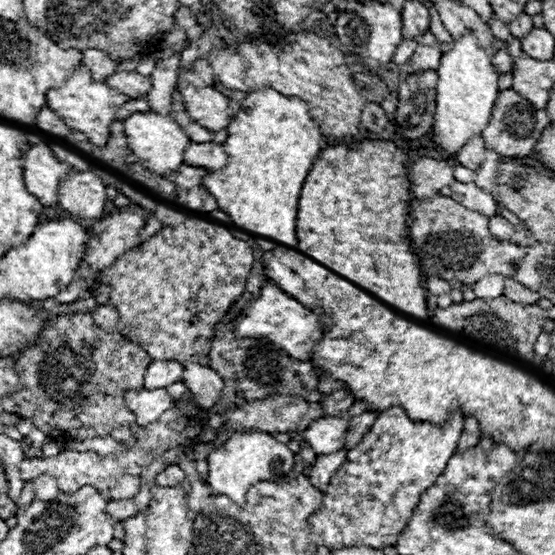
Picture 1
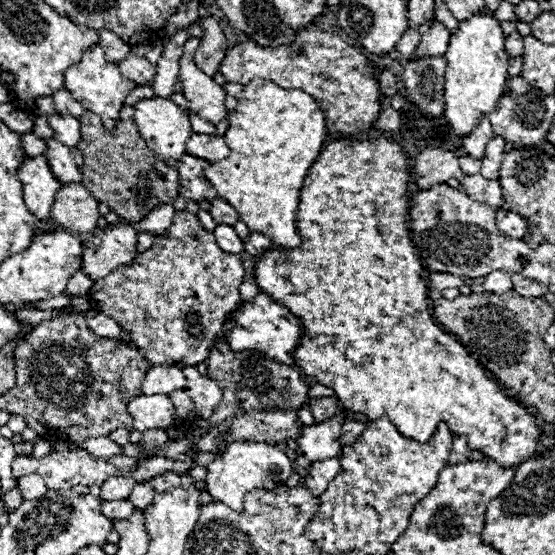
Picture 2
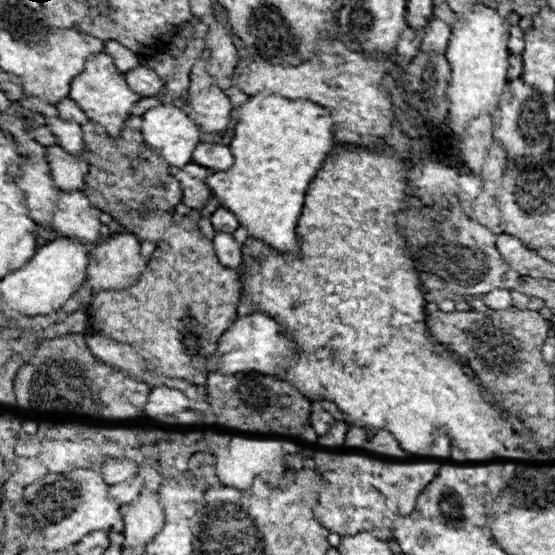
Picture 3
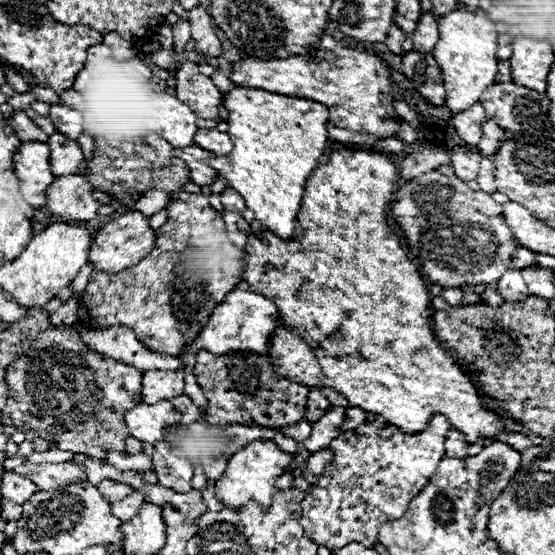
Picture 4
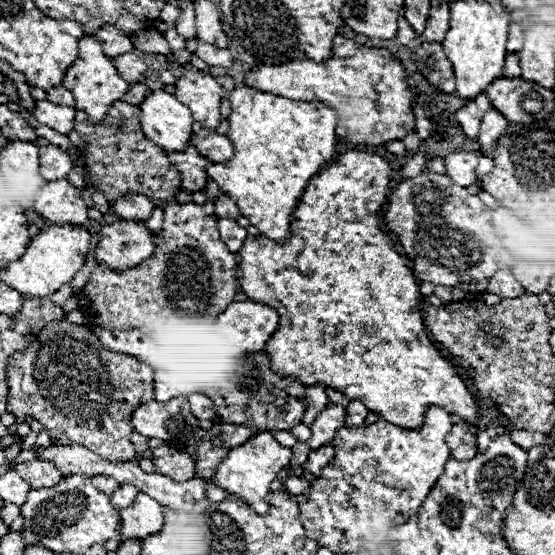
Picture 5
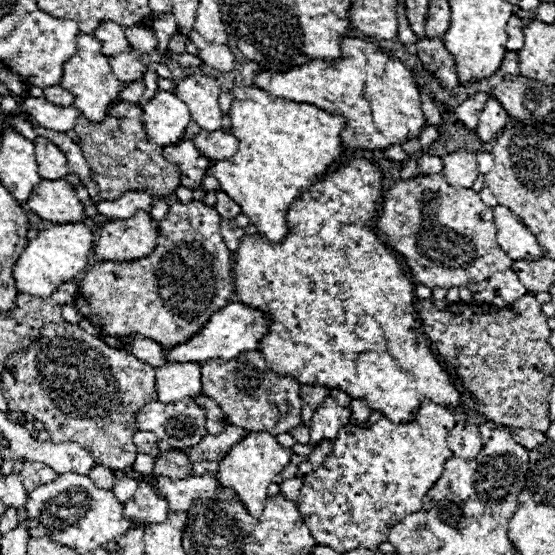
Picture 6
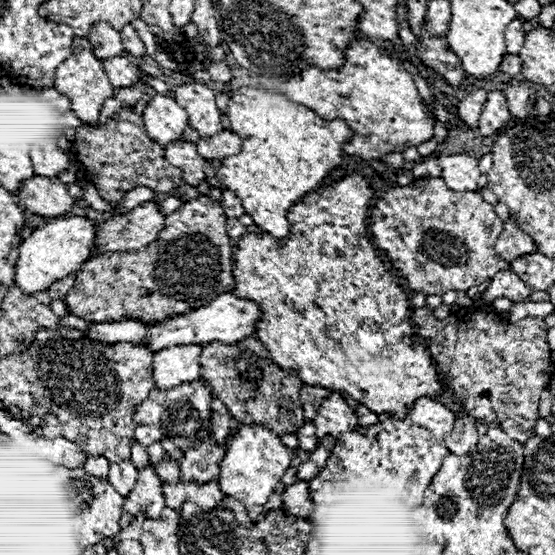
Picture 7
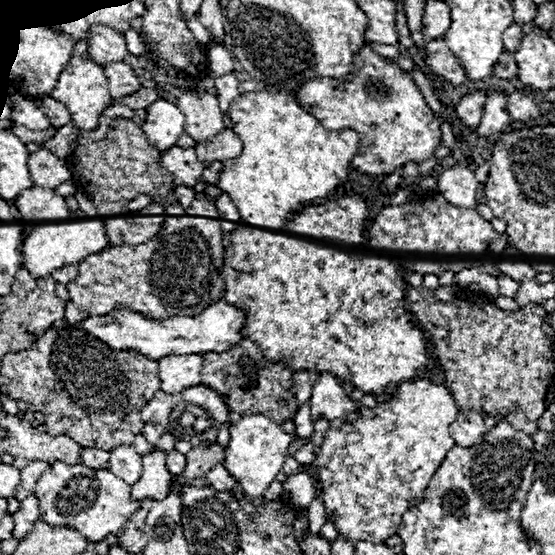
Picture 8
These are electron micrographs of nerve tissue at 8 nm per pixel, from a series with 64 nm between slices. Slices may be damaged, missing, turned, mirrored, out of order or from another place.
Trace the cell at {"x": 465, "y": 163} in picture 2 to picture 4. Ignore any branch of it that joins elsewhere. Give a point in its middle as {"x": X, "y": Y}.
{"x": 466, "y": 164}

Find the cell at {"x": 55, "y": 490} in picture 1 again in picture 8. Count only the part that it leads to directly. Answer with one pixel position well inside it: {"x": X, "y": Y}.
{"x": 1, "y": 480}

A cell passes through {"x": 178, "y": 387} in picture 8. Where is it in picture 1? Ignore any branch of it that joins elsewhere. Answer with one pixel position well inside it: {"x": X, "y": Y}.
{"x": 157, "y": 375}

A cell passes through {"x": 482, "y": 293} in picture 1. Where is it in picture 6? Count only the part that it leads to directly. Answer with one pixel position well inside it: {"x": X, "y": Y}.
{"x": 506, "y": 284}

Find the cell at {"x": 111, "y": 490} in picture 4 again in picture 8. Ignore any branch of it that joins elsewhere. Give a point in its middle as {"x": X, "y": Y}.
{"x": 95, "y": 459}

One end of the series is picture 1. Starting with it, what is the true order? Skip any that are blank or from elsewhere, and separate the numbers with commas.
1, 2, 3, 4, 5, 6, 7, 8

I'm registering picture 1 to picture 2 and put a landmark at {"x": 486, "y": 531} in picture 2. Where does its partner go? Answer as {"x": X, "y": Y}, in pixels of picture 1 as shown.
{"x": 496, "y": 519}

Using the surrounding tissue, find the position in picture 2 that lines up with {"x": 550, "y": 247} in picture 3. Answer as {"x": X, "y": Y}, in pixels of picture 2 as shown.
{"x": 550, "y": 223}

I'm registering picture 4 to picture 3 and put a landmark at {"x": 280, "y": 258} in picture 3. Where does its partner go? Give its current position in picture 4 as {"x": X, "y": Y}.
{"x": 283, "y": 246}

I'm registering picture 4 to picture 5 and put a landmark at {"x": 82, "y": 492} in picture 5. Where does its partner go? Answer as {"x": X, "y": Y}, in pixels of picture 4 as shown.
{"x": 84, "y": 494}

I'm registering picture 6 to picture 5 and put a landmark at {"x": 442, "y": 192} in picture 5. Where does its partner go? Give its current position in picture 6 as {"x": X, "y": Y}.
{"x": 442, "y": 192}

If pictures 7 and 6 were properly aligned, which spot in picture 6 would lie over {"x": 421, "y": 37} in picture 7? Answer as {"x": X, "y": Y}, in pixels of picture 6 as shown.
{"x": 421, "y": 35}

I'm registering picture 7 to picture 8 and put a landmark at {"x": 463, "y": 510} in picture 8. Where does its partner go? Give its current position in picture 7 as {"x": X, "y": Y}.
{"x": 457, "y": 515}

